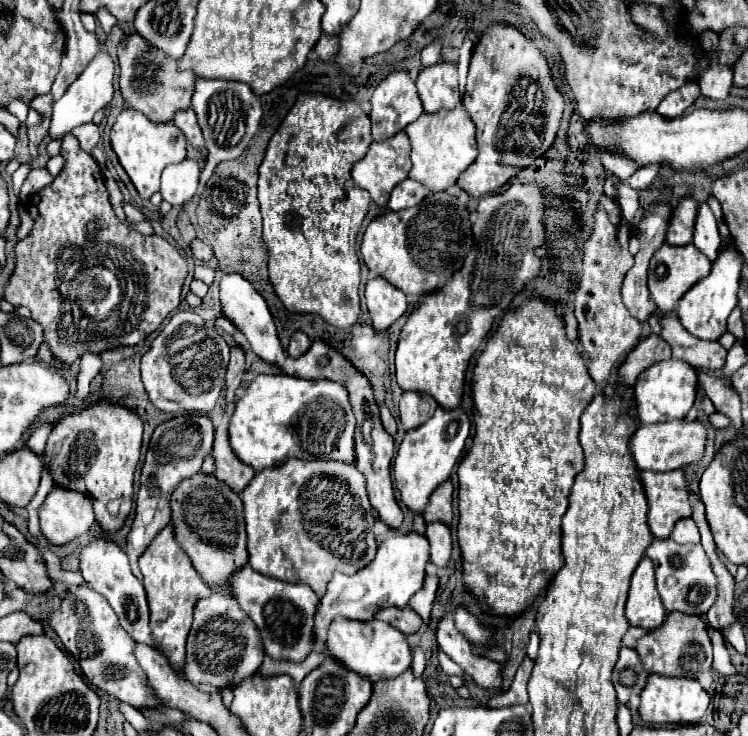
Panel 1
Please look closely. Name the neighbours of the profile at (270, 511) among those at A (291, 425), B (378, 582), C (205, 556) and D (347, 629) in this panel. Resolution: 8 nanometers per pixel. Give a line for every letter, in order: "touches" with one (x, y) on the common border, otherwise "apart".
A: touches (305, 459)
B: touches (353, 573)
C: touches (245, 527)
D: apart

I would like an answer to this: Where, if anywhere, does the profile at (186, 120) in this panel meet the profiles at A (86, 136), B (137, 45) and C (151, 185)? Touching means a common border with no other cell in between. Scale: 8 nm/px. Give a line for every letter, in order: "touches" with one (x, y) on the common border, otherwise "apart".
A: apart
B: touches (179, 112)
C: touches (181, 132)

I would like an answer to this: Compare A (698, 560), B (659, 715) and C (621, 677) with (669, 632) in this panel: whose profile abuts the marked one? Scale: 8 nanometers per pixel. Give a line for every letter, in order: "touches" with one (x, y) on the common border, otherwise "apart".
A: touches (687, 613)
B: touches (672, 676)
C: touches (640, 660)

